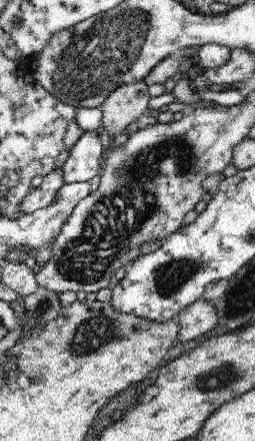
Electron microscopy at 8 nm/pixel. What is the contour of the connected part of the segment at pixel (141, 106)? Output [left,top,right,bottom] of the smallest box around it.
[100,81,149,138]

